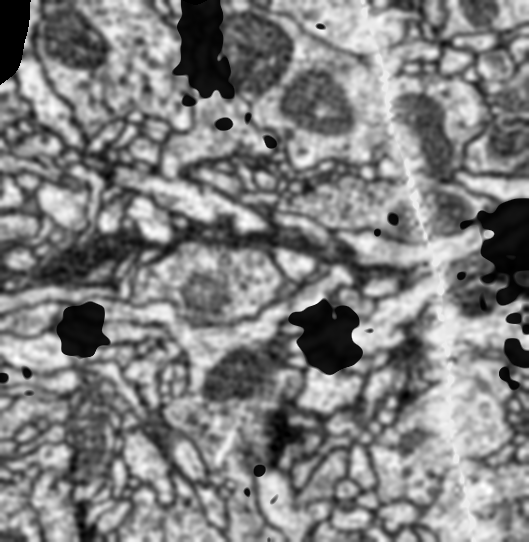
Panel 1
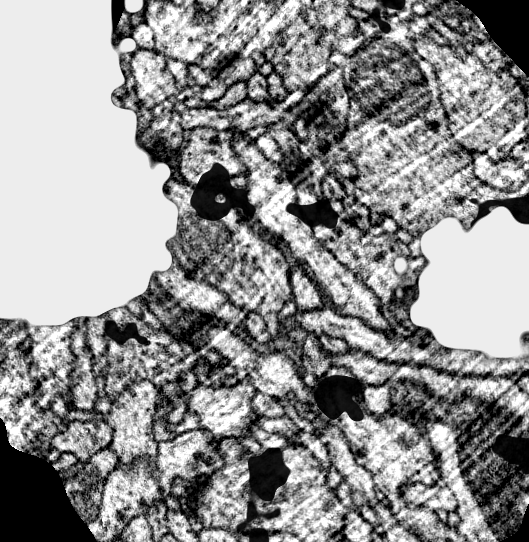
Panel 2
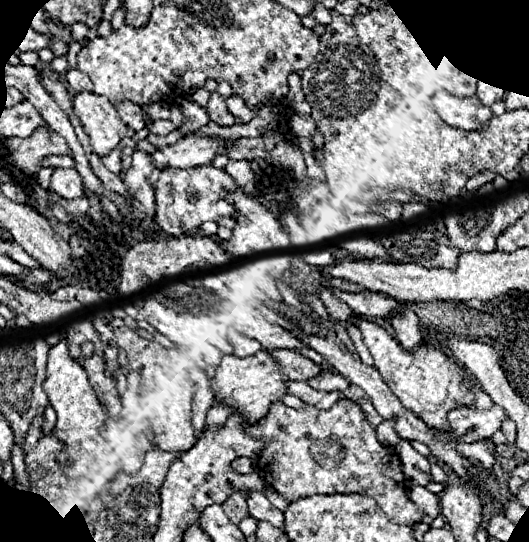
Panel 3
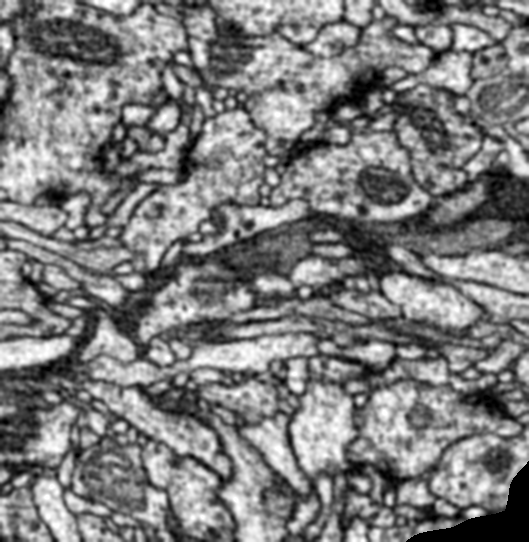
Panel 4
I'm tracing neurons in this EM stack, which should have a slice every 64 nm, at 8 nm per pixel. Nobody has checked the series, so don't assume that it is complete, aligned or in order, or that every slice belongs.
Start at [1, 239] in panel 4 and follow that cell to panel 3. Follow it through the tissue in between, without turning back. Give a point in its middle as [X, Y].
[21, 123]

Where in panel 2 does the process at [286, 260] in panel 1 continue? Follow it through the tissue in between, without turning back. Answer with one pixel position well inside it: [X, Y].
[303, 294]

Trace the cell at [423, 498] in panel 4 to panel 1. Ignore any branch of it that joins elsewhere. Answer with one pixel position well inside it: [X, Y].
[356, 519]

